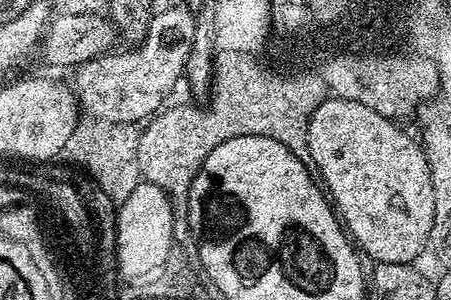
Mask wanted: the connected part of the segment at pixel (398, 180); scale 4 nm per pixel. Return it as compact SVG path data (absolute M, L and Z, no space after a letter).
M334 97L322 102L310 119L311 164L314 169L316 165L315 172L330 194L345 230L361 250L368 252L376 262L403 265L415 262L415 257L429 244L428 236L434 223L434 183L430 183L430 167L421 142L403 133L395 120L384 118L360 100Z

